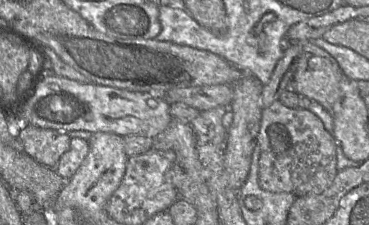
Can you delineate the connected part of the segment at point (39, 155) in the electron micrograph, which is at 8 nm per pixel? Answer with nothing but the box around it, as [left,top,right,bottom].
[18,124,71,168]

